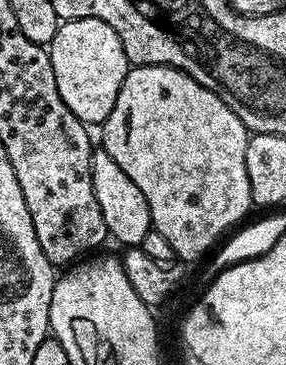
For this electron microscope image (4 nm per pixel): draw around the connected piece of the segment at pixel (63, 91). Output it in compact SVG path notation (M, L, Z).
M101 18L65 20L51 39L49 51L61 102L65 102L83 124L103 125L117 102L117 94L129 71L127 55L121 46L121 38L117 38L117 30L101 22Z

